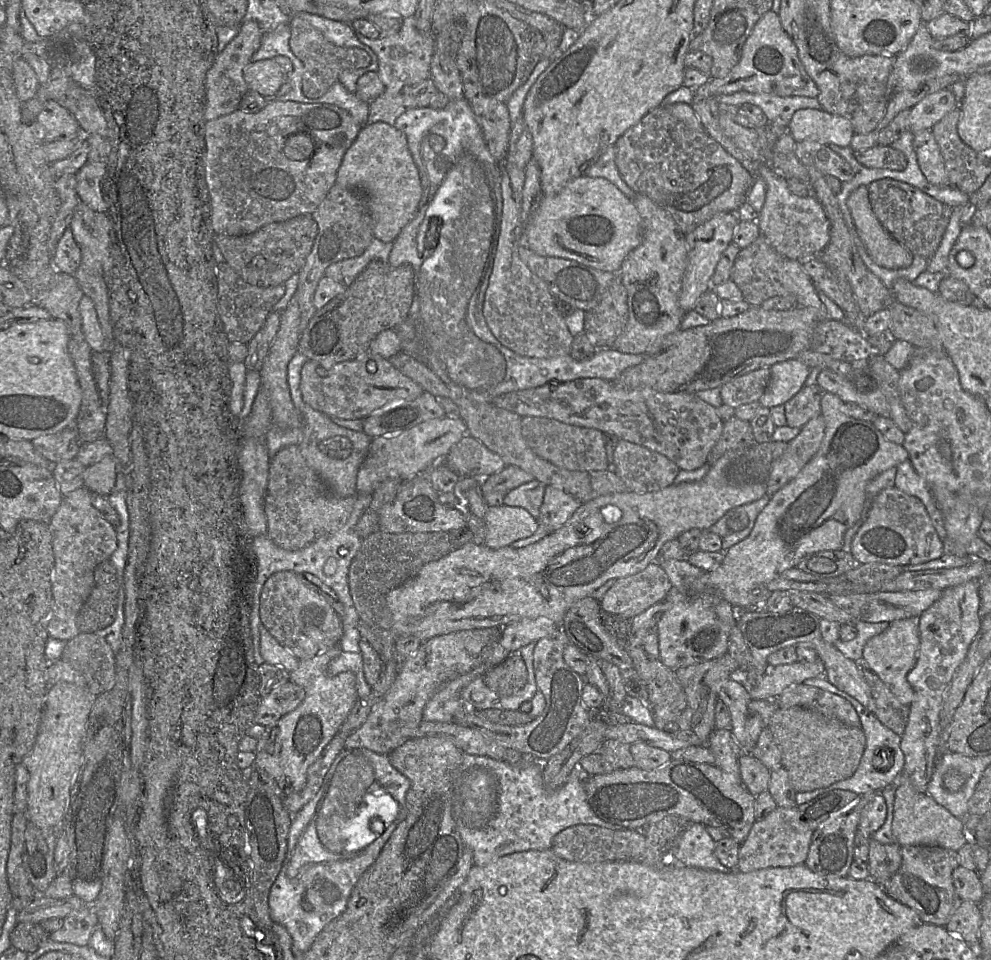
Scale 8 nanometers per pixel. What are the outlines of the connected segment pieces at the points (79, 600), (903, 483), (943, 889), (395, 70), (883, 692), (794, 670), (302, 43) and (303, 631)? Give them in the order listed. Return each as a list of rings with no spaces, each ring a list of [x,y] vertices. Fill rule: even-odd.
[[[82,486],[63,496],[57,511],[49,522],[54,568],[52,609],[46,628],[49,637],[64,642],[80,633],[76,618],[94,586],[94,570],[98,564],[109,559],[117,548],[116,529],[92,505],[91,494],[89,489]]]
[[[909,459],[896,467],[894,487],[904,493],[917,497],[925,506],[938,536],[944,540],[947,536],[941,510],[930,491],[927,482],[914,470]]]
[[[905,845],[901,846],[901,856],[900,868],[881,886],[889,896],[916,910],[923,923],[945,926],[961,902],[952,875],[959,866],[957,851],[941,846]]]
[[[414,16],[403,18],[400,30],[392,35],[380,36],[377,39],[368,39],[361,34],[355,33],[358,40],[369,47],[377,56],[379,68],[376,72],[385,86],[385,91],[369,104],[369,114],[365,125],[375,122],[384,122],[391,126],[395,125],[396,119],[408,109],[416,105],[412,103],[410,87],[429,79],[430,64],[434,54],[434,35],[431,32],[421,32],[416,28]],[[400,46],[404,55],[394,58],[391,50]]]
[[[864,664],[861,665],[861,669],[871,691],[871,700],[867,709],[883,725],[902,736],[909,718],[909,706],[902,704],[885,683]]]
[[[821,659],[770,667],[761,680],[749,688],[751,700],[777,699],[785,689],[802,684],[806,679],[824,676],[825,666]]]
[[[292,15],[288,25],[291,28],[290,49],[303,64],[302,92],[309,99],[322,97],[338,82],[342,71],[365,68],[370,64],[371,59],[365,51],[333,44],[299,15]]]
[[[279,571],[272,574],[260,594],[260,619],[273,637],[299,660],[339,646],[343,635],[341,617],[319,593],[303,582],[301,574]]]

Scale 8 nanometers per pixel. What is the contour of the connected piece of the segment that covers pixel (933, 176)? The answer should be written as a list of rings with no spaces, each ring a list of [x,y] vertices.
[[[932,130],[916,132],[913,147],[918,165],[927,181],[937,186],[949,186],[944,160]]]

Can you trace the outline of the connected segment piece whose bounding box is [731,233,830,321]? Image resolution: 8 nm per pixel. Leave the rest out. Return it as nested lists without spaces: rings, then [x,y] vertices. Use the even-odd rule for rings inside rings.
[[[761,233],[751,245],[739,251],[731,270],[731,280],[751,306],[759,306],[775,296],[793,296],[798,307],[817,309],[818,321],[830,320],[818,290],[803,268],[803,261],[788,259],[778,254]]]

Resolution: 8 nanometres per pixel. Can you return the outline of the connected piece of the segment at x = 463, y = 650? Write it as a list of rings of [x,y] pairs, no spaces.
[[[479,628],[438,635],[421,642],[413,655],[400,662],[392,686],[374,704],[361,726],[347,736],[344,749],[366,748],[388,755],[410,738],[421,735],[418,727],[424,706],[445,682],[468,672],[480,672],[482,676],[510,654],[501,646],[500,634],[501,629]]]

